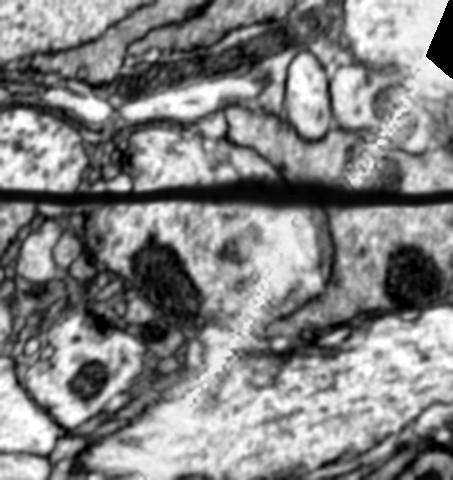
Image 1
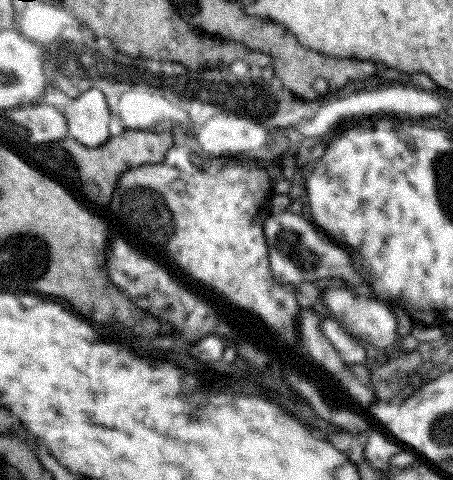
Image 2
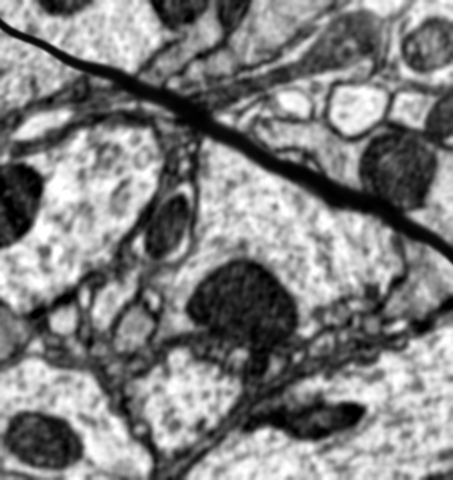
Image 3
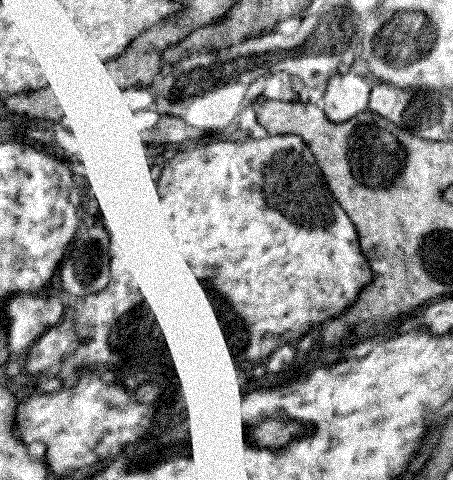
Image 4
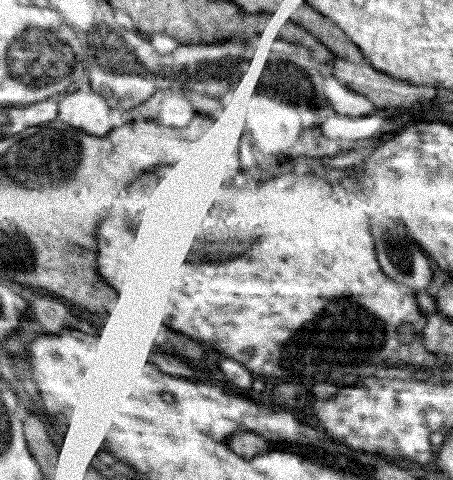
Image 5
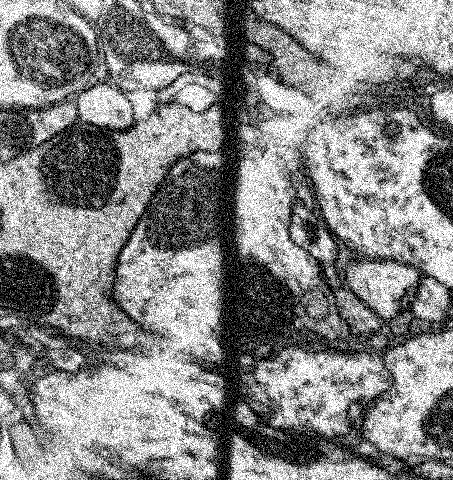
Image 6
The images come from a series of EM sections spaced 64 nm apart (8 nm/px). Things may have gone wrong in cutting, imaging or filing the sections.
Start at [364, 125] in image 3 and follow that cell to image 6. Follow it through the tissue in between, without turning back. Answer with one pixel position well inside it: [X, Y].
[105, 107]

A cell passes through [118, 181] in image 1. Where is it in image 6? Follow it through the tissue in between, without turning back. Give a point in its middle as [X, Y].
[311, 234]

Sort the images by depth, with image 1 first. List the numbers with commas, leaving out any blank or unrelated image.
1, 2, 3, 4, 5, 6

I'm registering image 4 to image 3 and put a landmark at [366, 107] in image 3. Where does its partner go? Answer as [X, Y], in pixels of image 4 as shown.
[349, 99]

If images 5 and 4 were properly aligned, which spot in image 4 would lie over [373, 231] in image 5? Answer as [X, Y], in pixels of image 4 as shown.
[101, 242]

